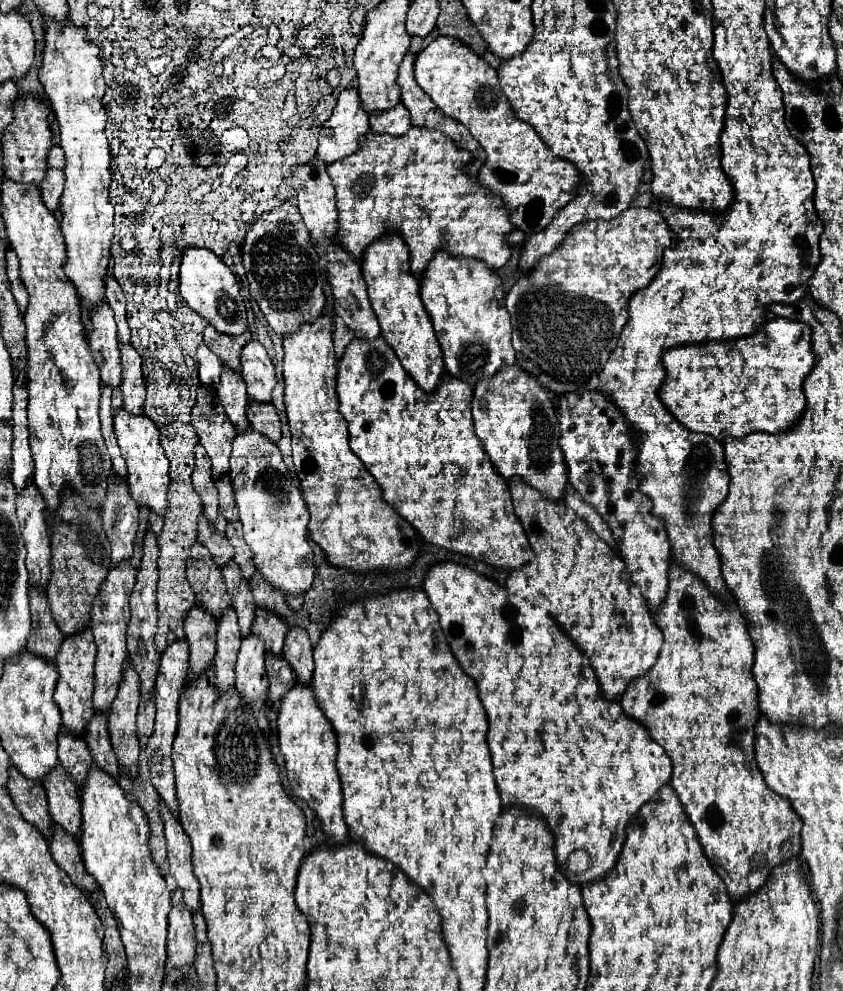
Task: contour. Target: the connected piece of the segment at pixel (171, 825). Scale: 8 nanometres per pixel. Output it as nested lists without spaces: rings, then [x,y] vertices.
[[[161,804],[161,818],[165,822],[169,874],[177,880],[177,886],[183,890],[183,898],[189,912],[197,912],[199,910],[199,880],[193,874],[189,836],[183,832],[181,824],[169,814],[165,804]]]

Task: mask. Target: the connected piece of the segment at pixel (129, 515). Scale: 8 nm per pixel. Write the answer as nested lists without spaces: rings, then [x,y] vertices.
[[[111,470],[111,476],[107,480],[107,500],[101,510],[103,528],[111,544],[111,564],[113,568],[121,564],[123,560],[129,560],[133,556],[133,538],[137,534],[137,514],[139,506],[129,496],[127,482],[123,478],[117,478]]]

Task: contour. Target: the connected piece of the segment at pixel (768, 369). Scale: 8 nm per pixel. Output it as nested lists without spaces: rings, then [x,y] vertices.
[[[773,318],[753,336],[725,340],[725,342],[705,342],[681,348],[671,348],[663,354],[663,364],[667,368],[665,384],[661,386],[661,402],[667,410],[693,432],[703,432],[719,442],[727,436],[745,438],[751,432],[781,434],[799,422],[805,410],[803,382],[815,366],[815,354],[811,346],[811,328],[803,322],[789,318]]]

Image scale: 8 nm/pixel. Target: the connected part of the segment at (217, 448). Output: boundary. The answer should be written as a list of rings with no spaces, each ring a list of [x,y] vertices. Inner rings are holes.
[[[199,388],[197,402],[191,410],[191,424],[199,436],[199,444],[205,448],[213,464],[213,478],[221,478],[229,472],[231,442],[237,432],[231,420],[225,416],[217,392]]]

